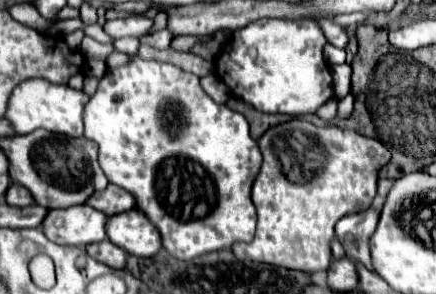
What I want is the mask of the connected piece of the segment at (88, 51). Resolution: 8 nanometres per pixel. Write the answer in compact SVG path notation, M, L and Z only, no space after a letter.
M87 35L84 36L81 42L81 51L87 58L91 59L106 60L113 50L112 44L100 43Z

